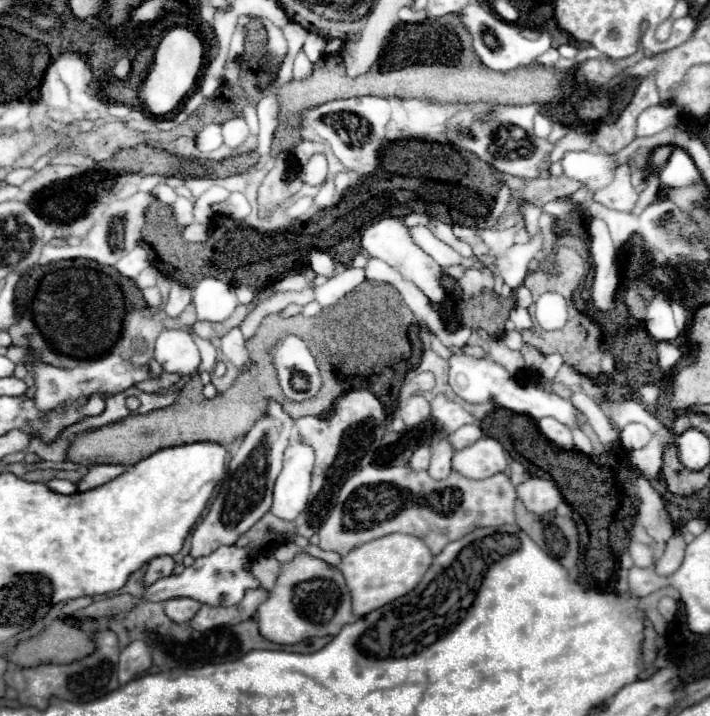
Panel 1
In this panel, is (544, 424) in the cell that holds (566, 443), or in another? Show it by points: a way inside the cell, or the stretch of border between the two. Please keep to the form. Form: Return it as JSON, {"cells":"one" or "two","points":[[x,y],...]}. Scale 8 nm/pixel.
{"cells":"one","points":[[555,435]]}

